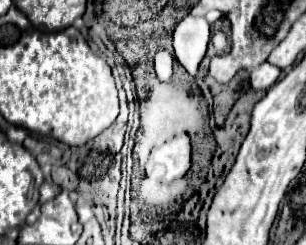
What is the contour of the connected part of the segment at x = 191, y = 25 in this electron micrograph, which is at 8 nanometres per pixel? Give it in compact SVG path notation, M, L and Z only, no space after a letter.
M185 16L173 30L173 50L175 50L175 58L179 60L179 56L187 54L183 50L191 50L189 58L201 58L205 56L203 50L207 50L209 44L209 22L205 18L197 18L197 16Z

